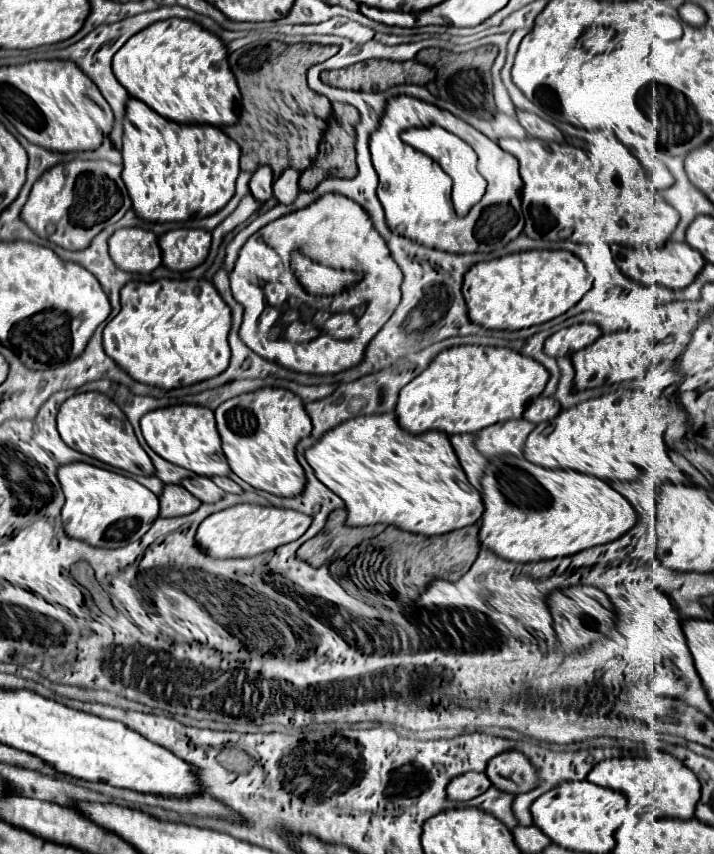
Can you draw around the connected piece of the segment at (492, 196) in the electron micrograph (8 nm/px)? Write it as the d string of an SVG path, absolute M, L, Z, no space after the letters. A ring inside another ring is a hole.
M406 94L390 98L380 126L370 136L370 154L380 178L378 198L384 206L386 222L392 232L404 238L456 254L492 252L496 248L506 246L524 228L524 216L520 208L522 178L518 174L518 160L504 152L496 142L488 140L488 136L484 136L480 130L468 126L462 118L438 108L436 104ZM430 124L438 124L448 132L464 138L478 154L478 172L484 176L488 186L484 198L476 206L472 206L466 216L456 216L450 198L452 182L446 182L446 176L444 172L440 172L440 166L430 156L408 148L408 144L400 140L402 130L414 126L422 128Z

